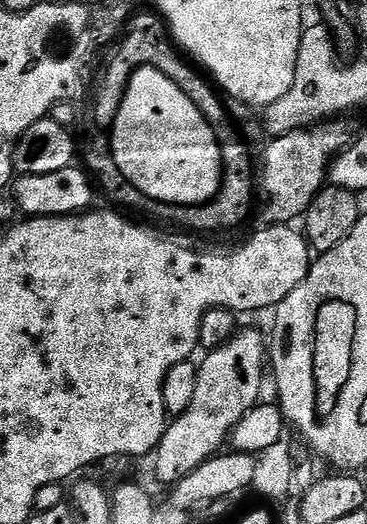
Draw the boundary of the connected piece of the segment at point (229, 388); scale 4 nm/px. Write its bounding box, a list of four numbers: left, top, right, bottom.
[155,328,266,484]

